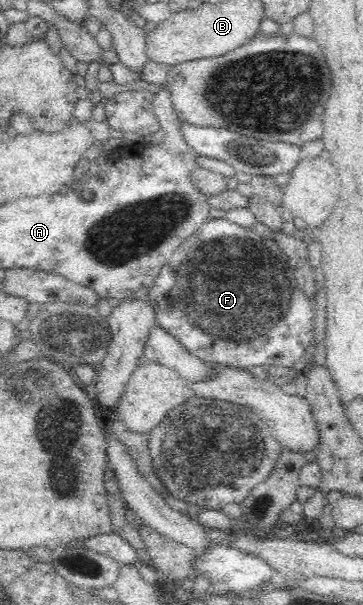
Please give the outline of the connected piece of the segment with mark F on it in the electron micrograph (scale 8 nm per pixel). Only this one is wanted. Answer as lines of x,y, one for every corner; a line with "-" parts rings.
209,218
204,225
195,231
188,241
184,240
177,250
169,257
164,272
155,279
154,285
147,293
148,301
152,304
155,311
157,323
170,335
173,335
190,353
199,357
203,361
216,365
232,366
238,369
248,370
250,367
258,367
266,364
281,365
291,368
294,363
304,357
304,353
314,342
314,321
315,309
314,302
310,301
302,288
296,281
294,272
288,263
284,252
274,240
268,240
263,235
256,234
252,227
245,228
236,223
232,223
226,218

